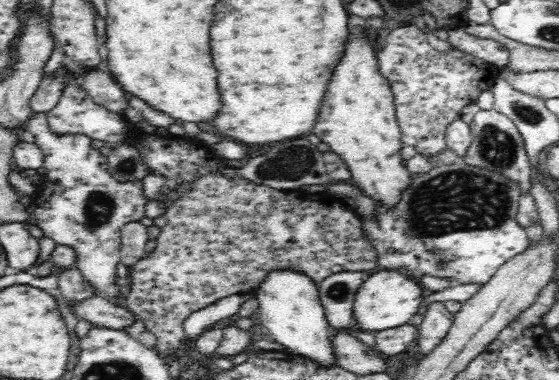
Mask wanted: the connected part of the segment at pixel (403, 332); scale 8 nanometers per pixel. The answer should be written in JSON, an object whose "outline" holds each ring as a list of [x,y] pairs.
{"outline":[[[406,323],[401,327],[394,327],[375,333],[375,346],[385,357],[400,354],[412,349],[416,340],[417,327]]]}

